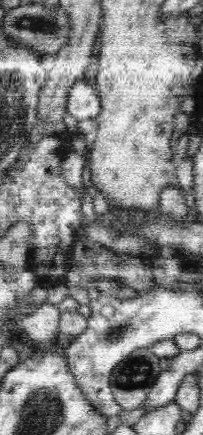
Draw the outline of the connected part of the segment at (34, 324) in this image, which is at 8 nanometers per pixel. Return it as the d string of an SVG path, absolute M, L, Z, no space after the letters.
M43 304L28 318L23 319L25 331L34 342L55 341L56 335L60 332L60 314L60 308L56 304Z

